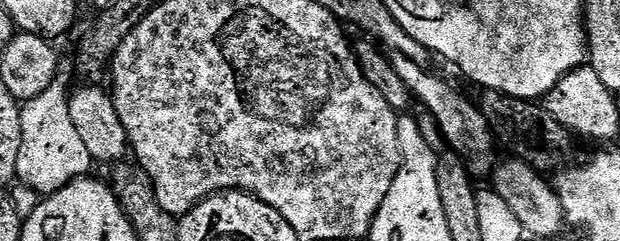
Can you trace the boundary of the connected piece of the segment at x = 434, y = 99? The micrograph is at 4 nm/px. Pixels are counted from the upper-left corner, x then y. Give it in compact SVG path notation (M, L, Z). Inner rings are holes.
M393 54L391 56L394 69L402 81L406 81L413 100L423 110L428 111L438 121L440 131L444 134L444 140L449 148L457 151L461 159L468 165L468 170L473 176L479 177L493 170L492 147L494 148L494 136L488 128L486 117L480 111L475 102L472 103L460 91L455 91L444 79L439 79L432 71L427 71L427 66L418 64L413 59L408 59L404 55Z

